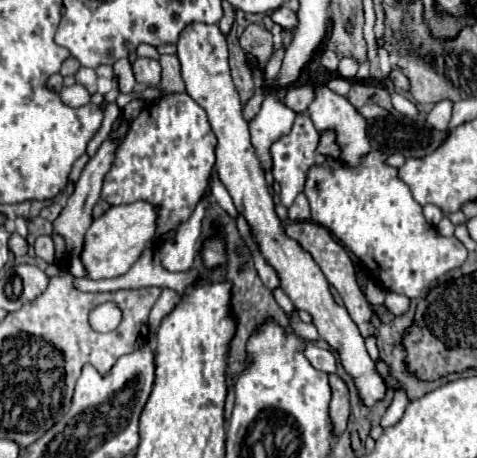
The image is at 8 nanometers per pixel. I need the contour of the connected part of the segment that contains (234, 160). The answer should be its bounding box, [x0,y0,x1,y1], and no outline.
[178,25,386,407]

